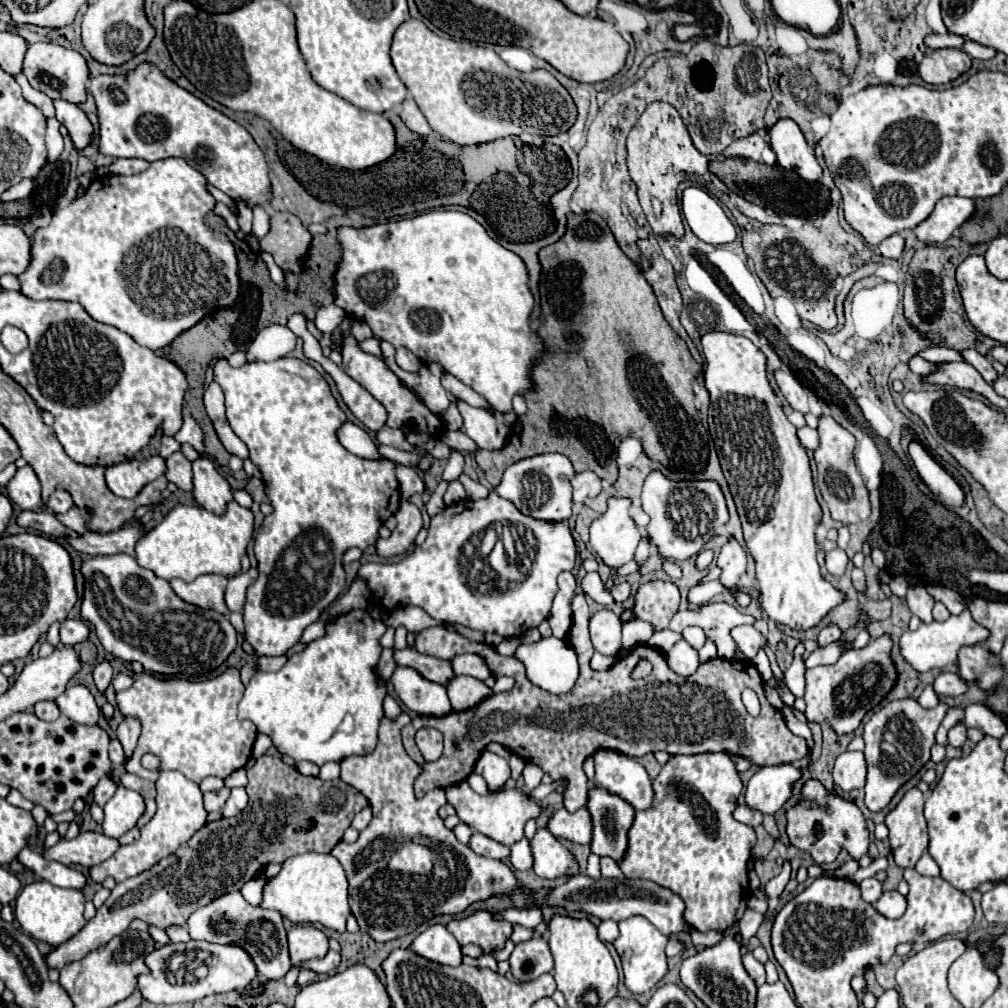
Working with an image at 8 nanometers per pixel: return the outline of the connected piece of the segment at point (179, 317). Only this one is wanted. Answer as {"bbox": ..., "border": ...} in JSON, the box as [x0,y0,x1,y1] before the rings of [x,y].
{"bbox":[18,158,240,350],"border":[[[182,158],[156,160],[156,162],[150,164],[150,168],[146,172],[140,172],[140,174],[134,174],[134,176],[104,176],[104,180],[98,178],[98,180],[94,180],[90,184],[90,188],[82,196],[78,196],[68,206],[60,208],[58,216],[54,216],[48,226],[36,230],[36,234],[32,238],[30,268],[26,268],[26,272],[22,272],[22,276],[18,276],[20,286],[22,286],[20,292],[24,296],[28,296],[30,300],[46,300],[48,298],[48,300],[80,302],[84,306],[84,310],[94,320],[98,320],[102,324],[110,324],[110,326],[130,334],[140,346],[146,346],[150,350],[164,348],[180,332],[184,332],[190,326],[194,326],[206,314],[210,314],[212,310],[218,310],[222,306],[232,306],[236,302],[236,298],[238,298],[240,278],[238,278],[238,262],[236,262],[234,246],[230,244],[230,240],[224,234],[212,232],[212,230],[208,230],[208,226],[204,226],[204,216],[214,208],[214,204],[216,204],[216,200],[206,190],[206,178],[198,170],[188,166]]]}

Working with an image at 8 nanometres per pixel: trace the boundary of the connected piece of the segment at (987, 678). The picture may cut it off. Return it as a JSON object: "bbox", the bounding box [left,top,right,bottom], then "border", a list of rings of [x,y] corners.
{"bbox":[958,646,1006,694],"border":[[[966,646],[960,650],[958,658],[960,676],[966,682],[976,682],[986,694],[996,694],[1006,680],[1006,670],[1002,668],[1002,658],[994,656],[986,646]]]}

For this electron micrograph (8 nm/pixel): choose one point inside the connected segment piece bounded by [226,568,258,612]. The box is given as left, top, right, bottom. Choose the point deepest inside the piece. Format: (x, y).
(237, 585)

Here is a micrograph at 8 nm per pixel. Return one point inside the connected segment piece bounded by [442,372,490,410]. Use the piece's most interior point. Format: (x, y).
(460, 391)

